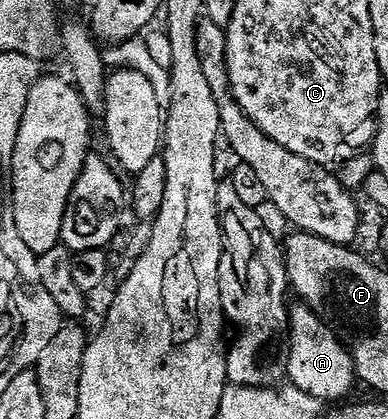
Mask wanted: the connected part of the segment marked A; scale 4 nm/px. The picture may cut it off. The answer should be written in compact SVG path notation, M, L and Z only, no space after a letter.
M298 303L298 306L295 304L290 311L286 371L289 384L323 403L338 403L349 398L346 396L356 386L354 361L350 358L350 350L340 340L339 334L305 303Z

